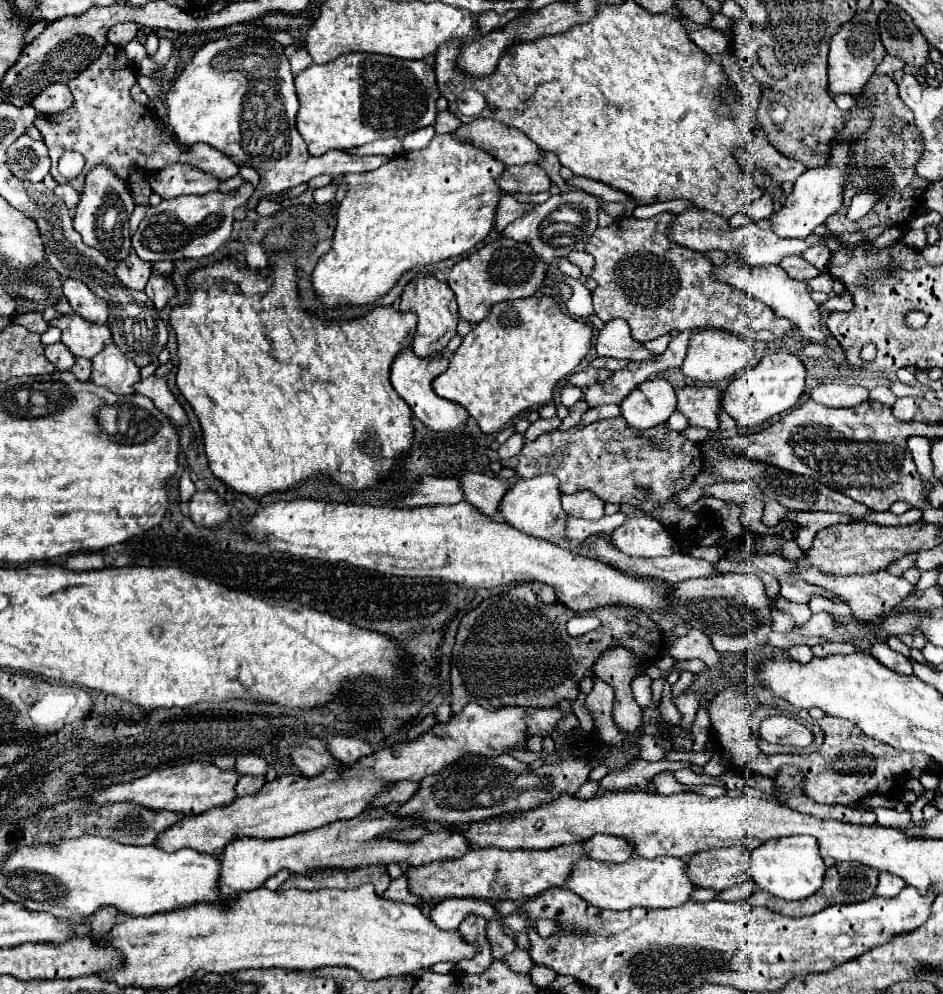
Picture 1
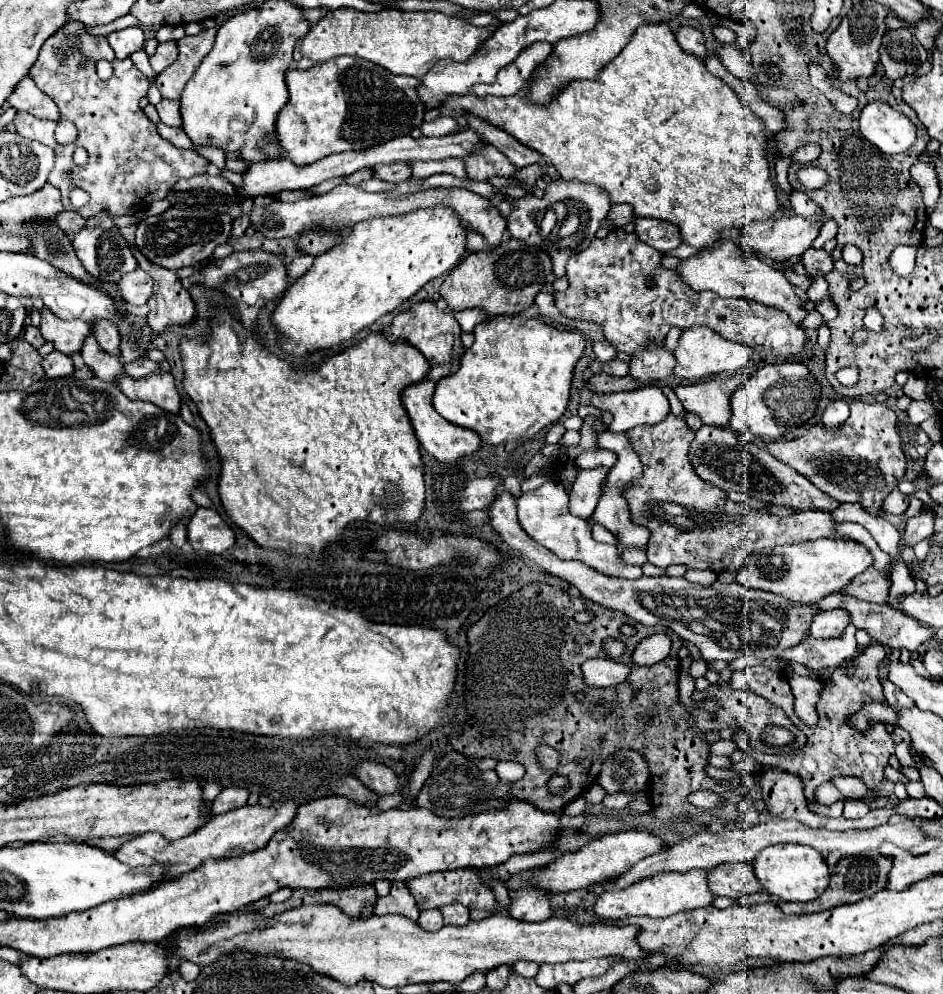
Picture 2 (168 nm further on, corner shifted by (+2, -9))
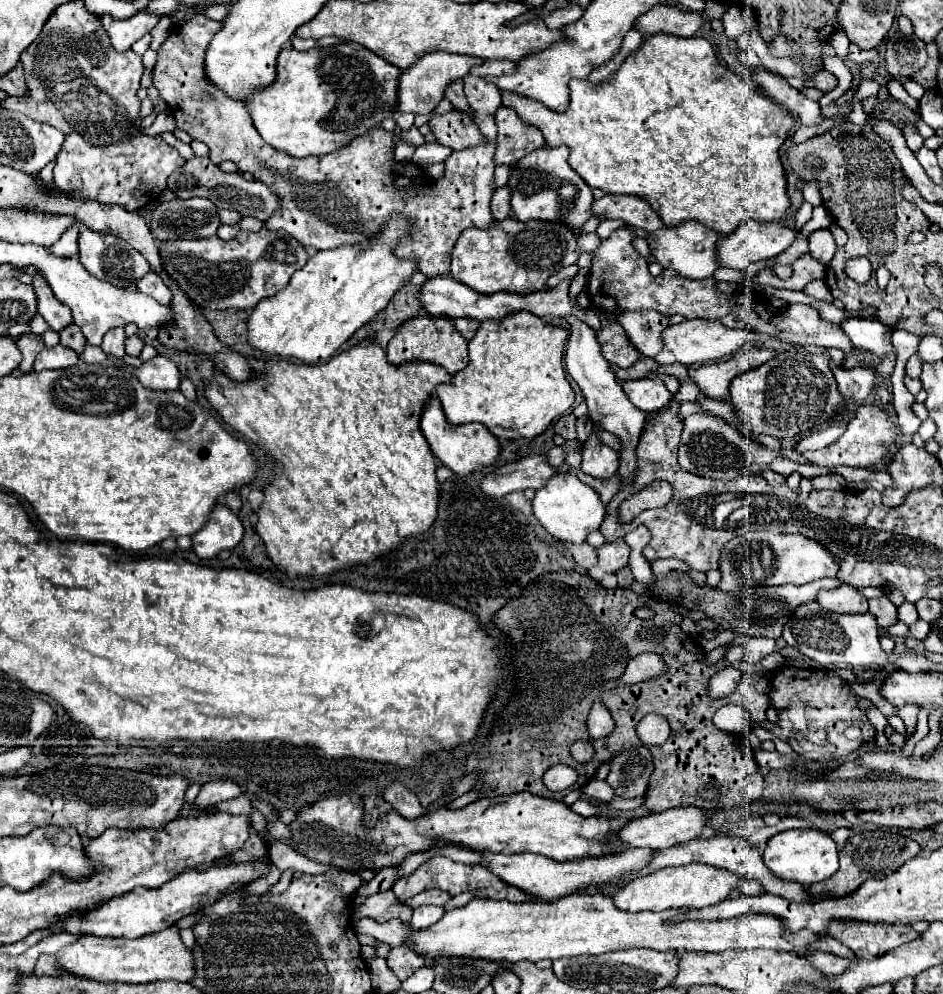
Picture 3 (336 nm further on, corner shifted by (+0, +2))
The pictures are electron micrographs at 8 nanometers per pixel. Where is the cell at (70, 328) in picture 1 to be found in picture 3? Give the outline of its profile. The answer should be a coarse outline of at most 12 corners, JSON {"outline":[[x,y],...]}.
{"outline":[[41,273],[33,275],[37,311],[53,331],[73,323]]}

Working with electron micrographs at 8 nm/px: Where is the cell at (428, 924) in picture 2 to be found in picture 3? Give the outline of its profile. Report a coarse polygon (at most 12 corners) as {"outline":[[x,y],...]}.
{"outline":[[423,905],[413,911],[411,927],[427,929],[443,917],[443,907]]}

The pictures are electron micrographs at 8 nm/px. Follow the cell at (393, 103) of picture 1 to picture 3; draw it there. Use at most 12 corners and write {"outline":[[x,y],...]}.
{"outline":[[357,43],[283,49],[247,97],[291,157],[395,113],[401,69]]}

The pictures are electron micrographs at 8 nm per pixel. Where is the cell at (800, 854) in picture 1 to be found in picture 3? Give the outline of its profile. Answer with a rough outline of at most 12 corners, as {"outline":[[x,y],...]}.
{"outline":[[817,827],[783,831],[763,859],[805,887],[839,869],[835,841]]}

